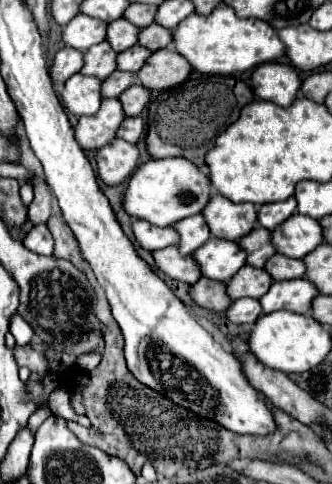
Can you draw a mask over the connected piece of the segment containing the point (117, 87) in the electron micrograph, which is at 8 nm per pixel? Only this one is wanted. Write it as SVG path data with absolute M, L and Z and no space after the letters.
M115 70L107 80L103 80L101 84L101 94L103 98L119 98L119 94L123 94L131 84L133 84L135 74L133 72L121 72Z

